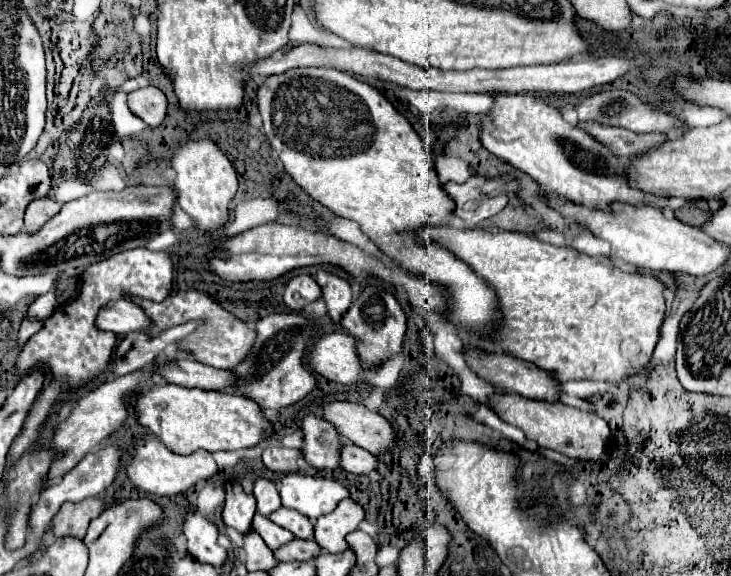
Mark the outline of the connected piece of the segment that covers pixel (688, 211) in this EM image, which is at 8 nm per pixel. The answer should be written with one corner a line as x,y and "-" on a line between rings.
696,200
696,206
692,206
692,208
684,206
684,208
676,210
674,216
678,220
690,224
690,226
700,226
700,224
704,224
712,216
712,210
708,208
708,202
706,200

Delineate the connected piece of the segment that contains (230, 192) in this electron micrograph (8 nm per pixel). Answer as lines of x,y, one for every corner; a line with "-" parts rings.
206,138
204,140
188,140
188,142
182,142
178,146
174,156
170,158
170,166
176,172
174,192
176,192
178,206
184,212
188,212
198,222
198,228
204,230
204,232
218,230
220,226
224,226
224,222
228,220
226,218
228,216
228,202
234,198
234,194
238,190
238,180
236,180
236,172
234,172
232,162
222,154
222,150
212,140
206,140

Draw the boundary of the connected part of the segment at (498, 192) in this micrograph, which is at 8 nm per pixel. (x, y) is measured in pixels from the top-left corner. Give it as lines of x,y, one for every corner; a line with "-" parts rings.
470,176
466,182
446,182
444,192
454,200
454,214
470,226
478,226
482,220
498,214
512,192
516,192
516,180
512,176
484,178

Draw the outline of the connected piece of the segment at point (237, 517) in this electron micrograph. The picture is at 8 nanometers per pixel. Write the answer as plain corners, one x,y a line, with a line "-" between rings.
226,482
226,502
224,502
224,524
236,528
240,534
252,530
252,516
256,512
256,498
246,494
238,482

